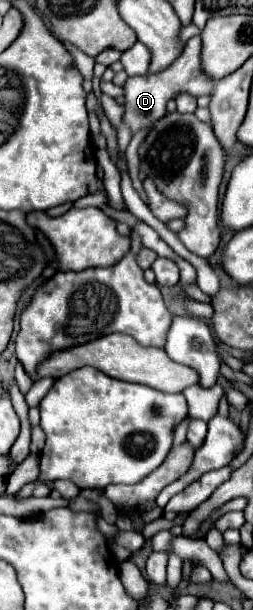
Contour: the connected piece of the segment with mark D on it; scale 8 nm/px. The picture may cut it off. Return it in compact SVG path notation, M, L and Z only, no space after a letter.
M193 36L181 56L163 72L149 72L145 76L133 76L127 78L123 90L125 90L125 114L123 114L123 122L129 126L129 130L135 134L141 128L149 128L153 122L157 122L159 118L167 113L167 102L173 100L179 92L187 92L191 96L201 96L201 94L209 94L213 88L213 82L201 72L201 62L199 62L199 50L201 50L201 38Z

